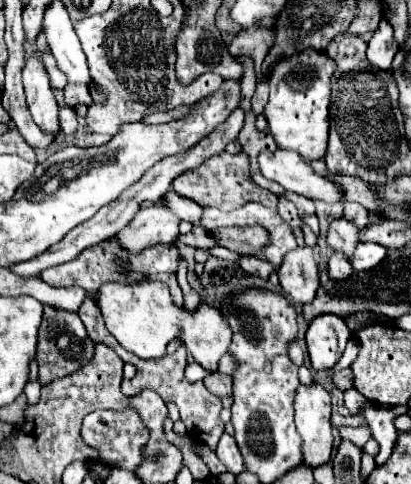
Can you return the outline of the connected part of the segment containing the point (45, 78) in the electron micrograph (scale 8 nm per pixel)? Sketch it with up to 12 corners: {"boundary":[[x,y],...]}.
{"boundary":[[23,43],[23,85],[33,121],[59,133],[57,101],[35,43]]}

